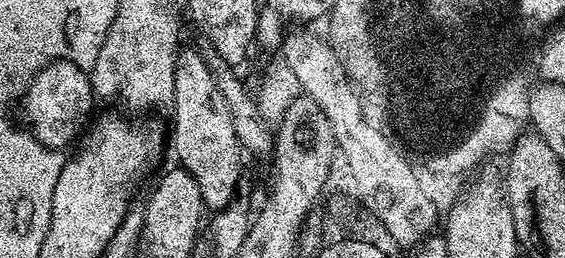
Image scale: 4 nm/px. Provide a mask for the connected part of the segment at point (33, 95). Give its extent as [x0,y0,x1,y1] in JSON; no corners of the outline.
[21,60,97,150]

